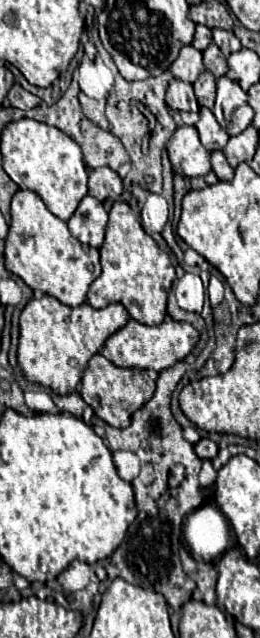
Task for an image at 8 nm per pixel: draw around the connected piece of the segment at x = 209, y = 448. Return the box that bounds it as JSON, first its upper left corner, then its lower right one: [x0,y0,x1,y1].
[195,438,219,460]

